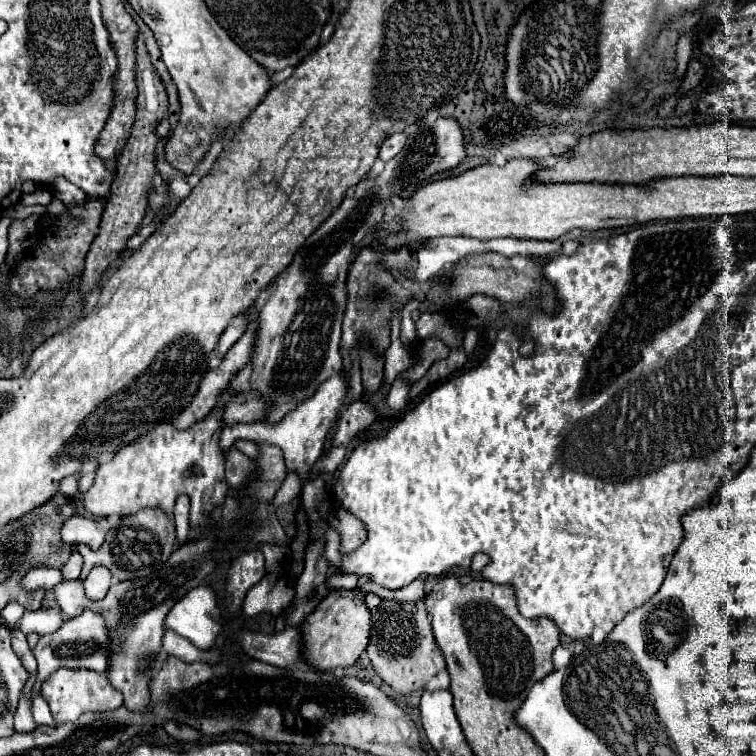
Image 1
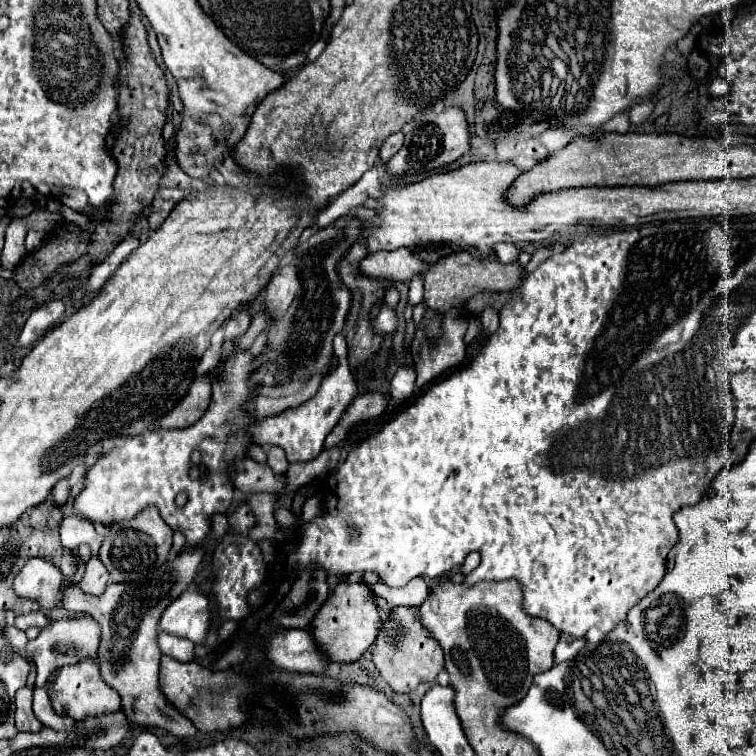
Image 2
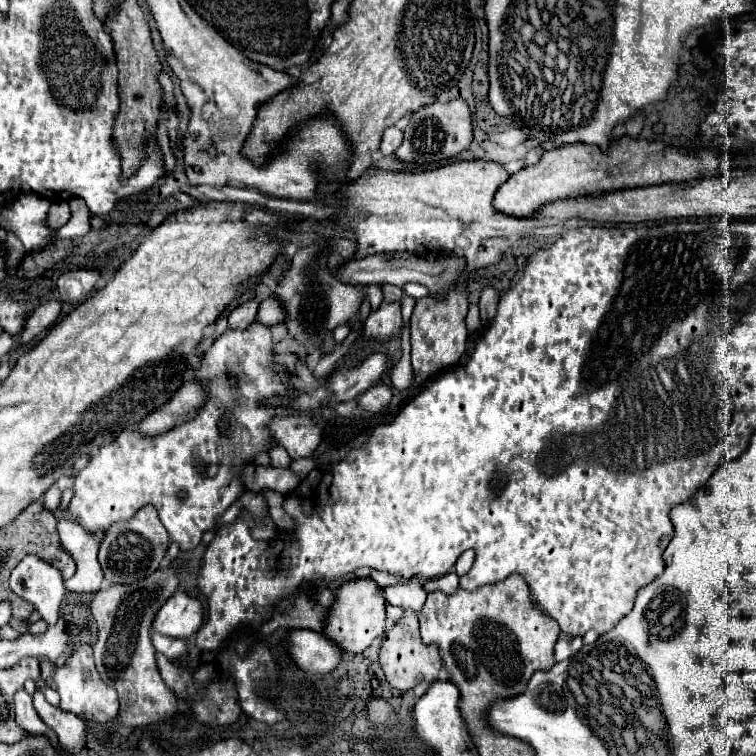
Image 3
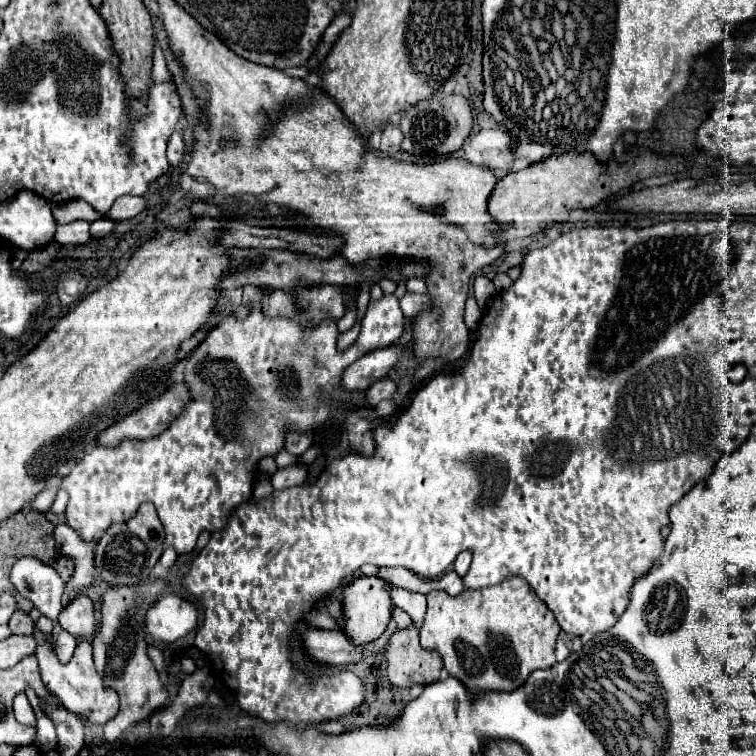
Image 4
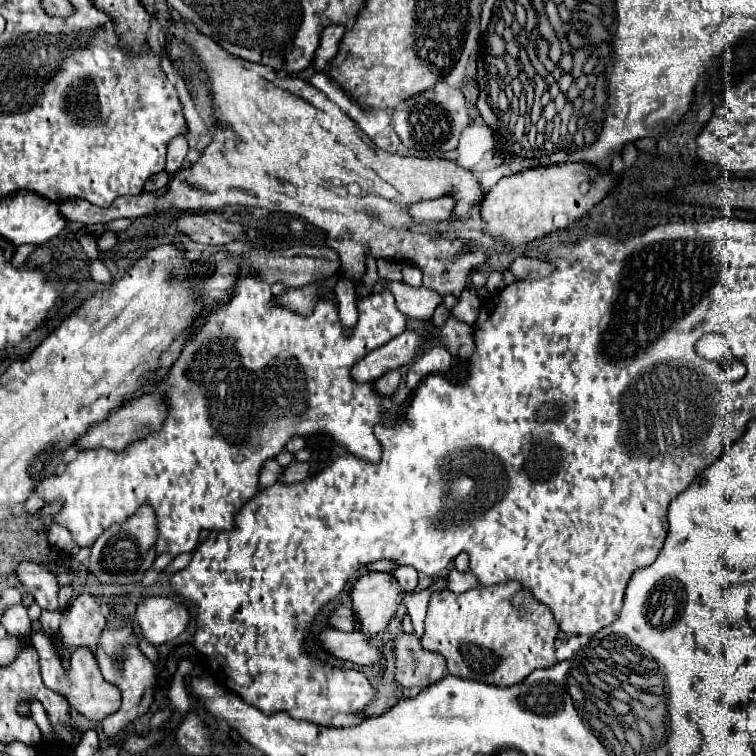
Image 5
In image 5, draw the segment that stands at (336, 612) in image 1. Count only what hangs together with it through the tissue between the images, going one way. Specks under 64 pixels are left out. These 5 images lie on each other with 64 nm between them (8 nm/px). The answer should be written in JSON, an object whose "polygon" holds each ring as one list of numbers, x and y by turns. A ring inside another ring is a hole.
{"polygon":[[368,572,362,576,352,590,360,630,368,636,382,632,394,618,400,600,400,584,390,572]]}

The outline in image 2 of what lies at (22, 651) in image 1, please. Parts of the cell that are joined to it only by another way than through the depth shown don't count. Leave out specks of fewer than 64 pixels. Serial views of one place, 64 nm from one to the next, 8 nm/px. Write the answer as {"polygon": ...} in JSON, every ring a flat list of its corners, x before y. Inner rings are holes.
{"polygon":[[6,626,6,628,4,628,4,638,10,642,10,646,14,646,14,648,28,660,28,656,22,652,22,648,26,646,26,640,28,640,22,630,18,630,16,626]]}

